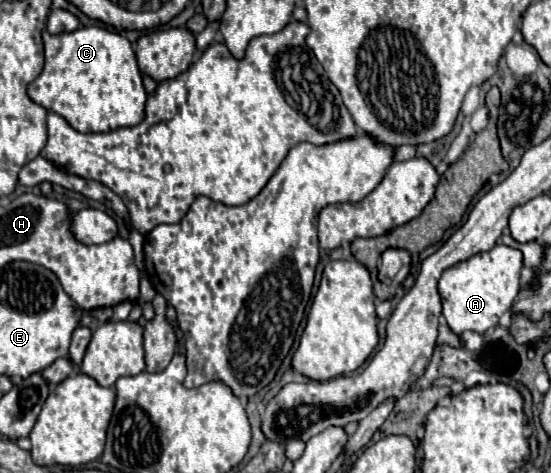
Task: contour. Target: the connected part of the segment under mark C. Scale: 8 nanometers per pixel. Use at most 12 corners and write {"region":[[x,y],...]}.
{"region":[[90,26],[44,30],[28,96],[78,132],[144,120],[136,54]]}

